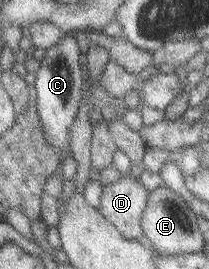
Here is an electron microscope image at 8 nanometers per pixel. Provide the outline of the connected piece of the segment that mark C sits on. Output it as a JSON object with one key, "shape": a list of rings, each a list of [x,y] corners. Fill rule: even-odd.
{"shape":[[[63,34],[62,41],[56,47],[44,52],[40,65],[30,78],[35,88],[35,106],[41,135],[45,144],[55,150],[69,151],[69,128],[74,123],[81,103],[80,87],[82,86],[82,57],[84,47],[80,35]]]}

